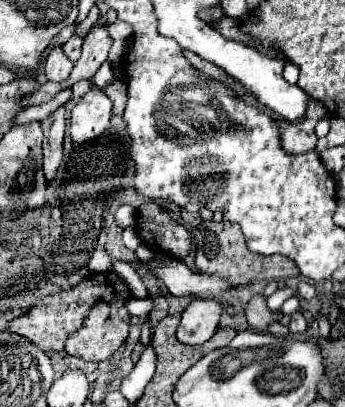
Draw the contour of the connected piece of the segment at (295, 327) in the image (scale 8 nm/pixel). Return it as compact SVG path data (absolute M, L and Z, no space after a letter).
M297 311L297 313L291 317L289 331L291 331L293 335L299 335L299 333L305 333L305 331L307 331L307 321L305 321L305 317L303 317L301 311Z

